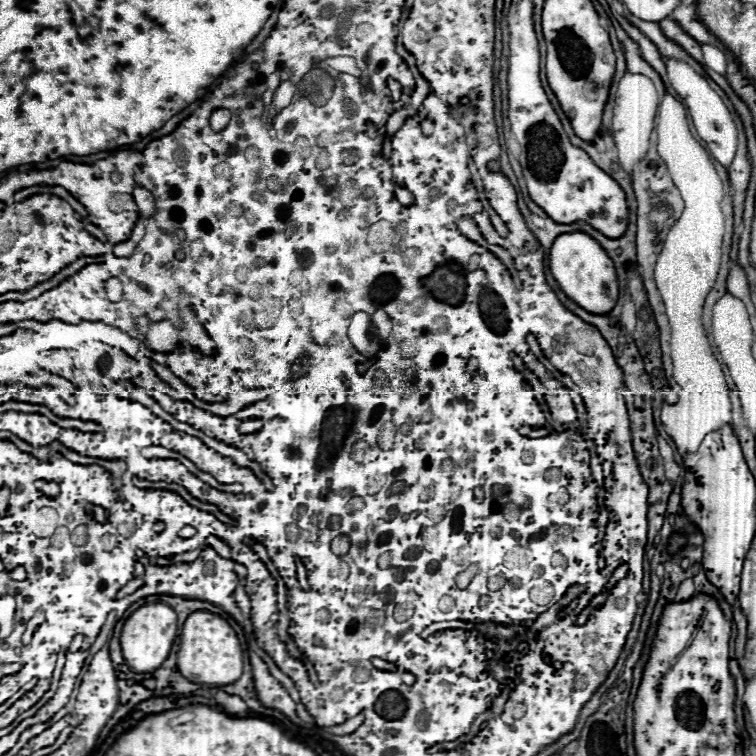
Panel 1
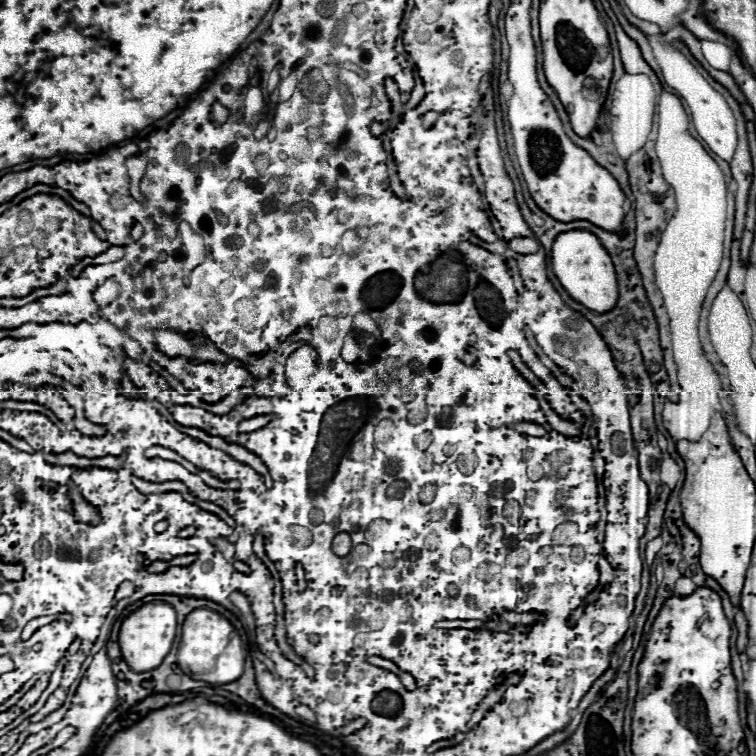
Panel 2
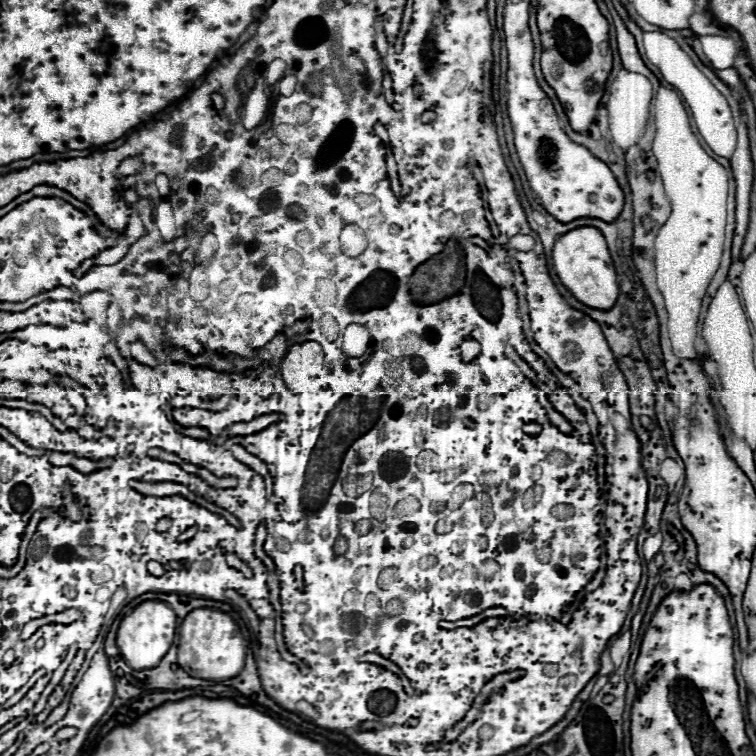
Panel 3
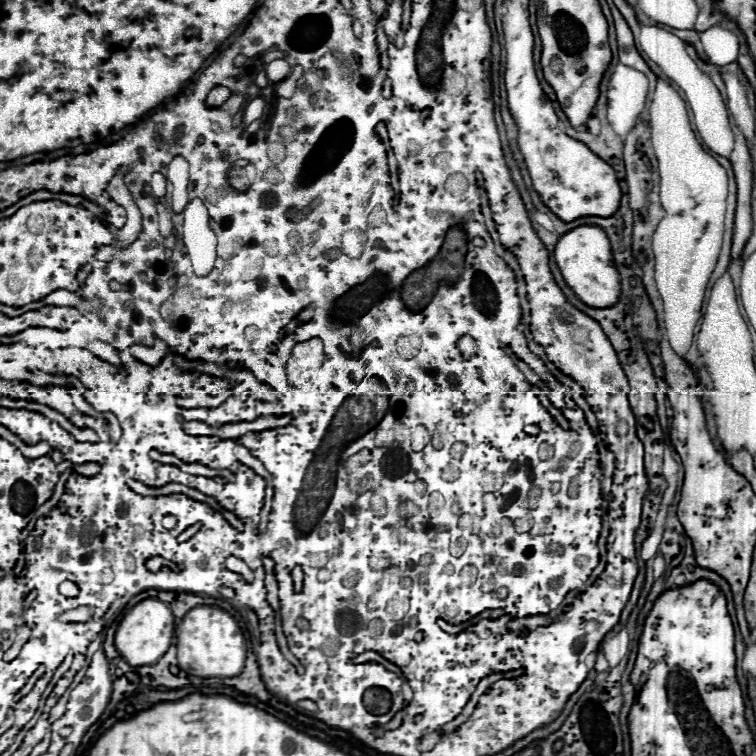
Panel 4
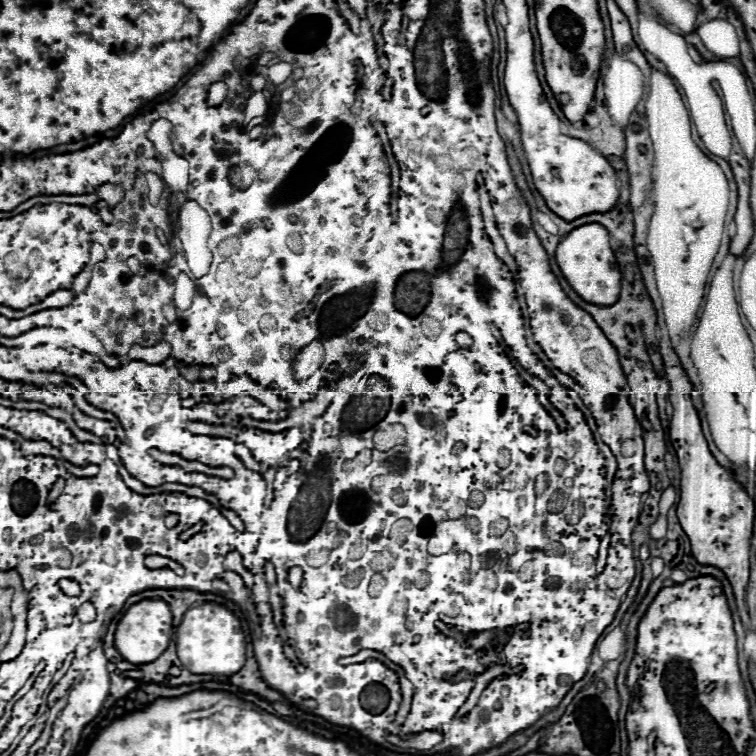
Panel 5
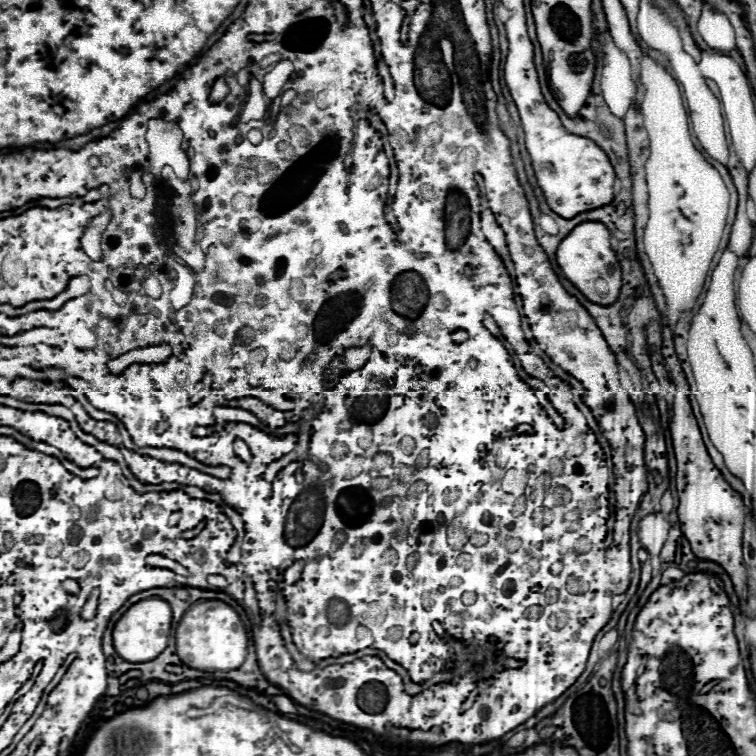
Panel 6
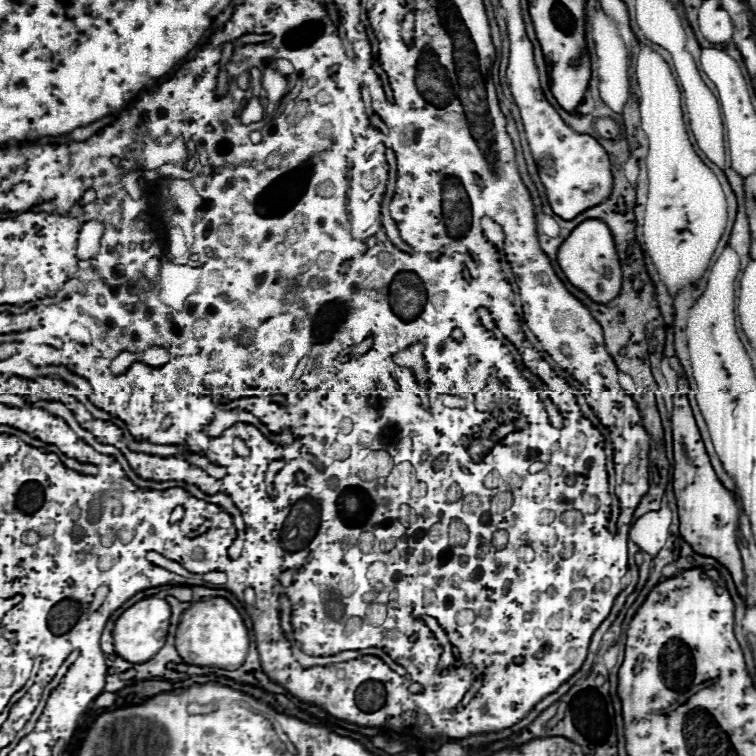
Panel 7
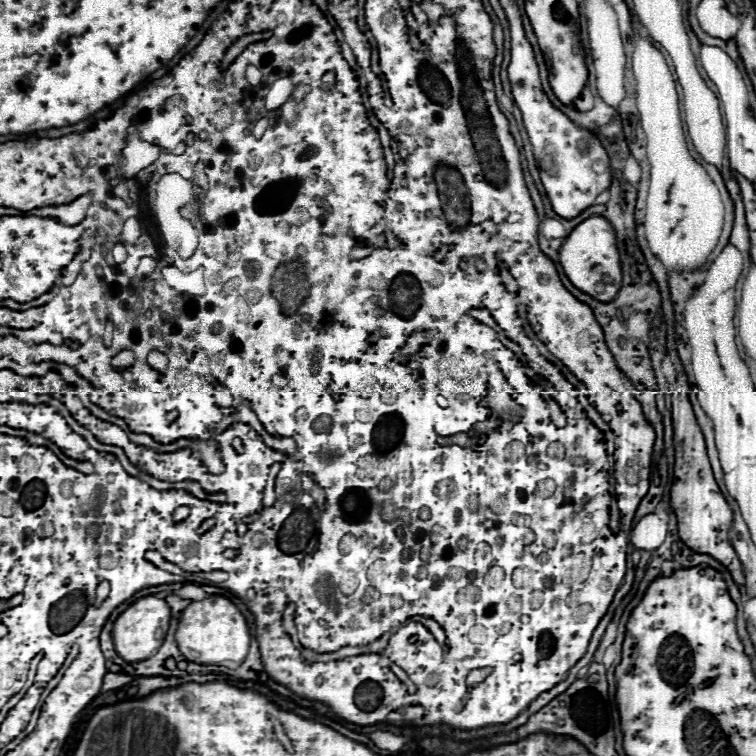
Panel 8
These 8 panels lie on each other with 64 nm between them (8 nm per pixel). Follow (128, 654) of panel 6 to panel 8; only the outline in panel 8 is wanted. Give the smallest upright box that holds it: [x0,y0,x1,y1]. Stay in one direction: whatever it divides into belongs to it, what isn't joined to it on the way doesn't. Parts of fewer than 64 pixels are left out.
[112,596,170,662]

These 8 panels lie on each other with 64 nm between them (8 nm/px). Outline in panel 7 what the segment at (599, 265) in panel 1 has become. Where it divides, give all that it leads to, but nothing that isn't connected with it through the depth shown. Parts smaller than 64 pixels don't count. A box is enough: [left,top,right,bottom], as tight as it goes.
[558,220,620,304]

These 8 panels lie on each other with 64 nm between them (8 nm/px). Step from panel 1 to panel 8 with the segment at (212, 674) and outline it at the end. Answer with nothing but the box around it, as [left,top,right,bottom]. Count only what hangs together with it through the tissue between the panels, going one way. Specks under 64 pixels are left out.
[176,596,250,664]

